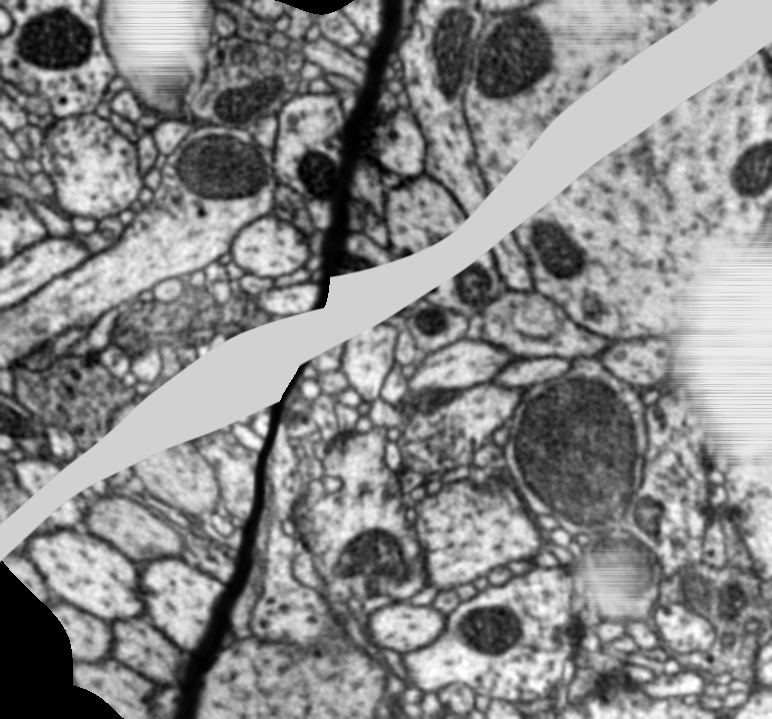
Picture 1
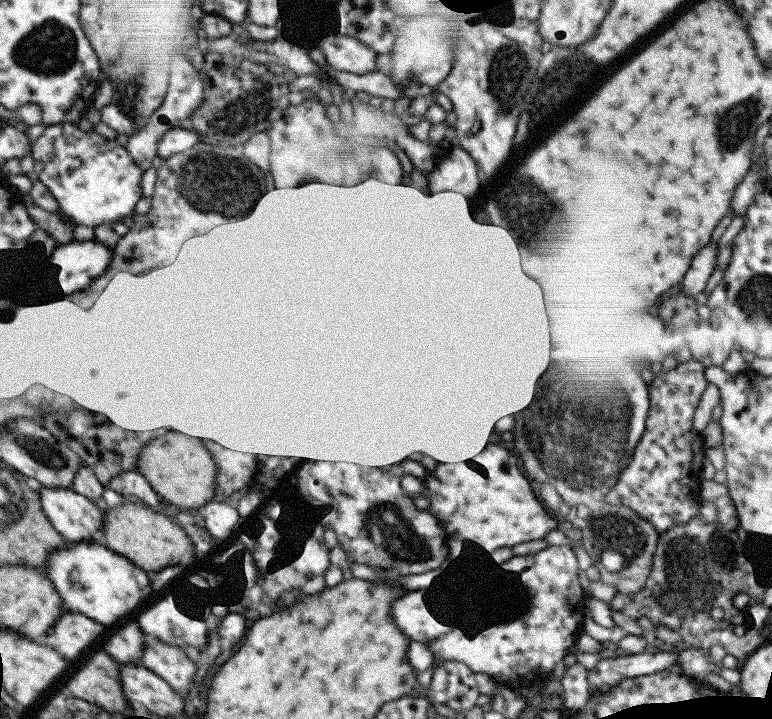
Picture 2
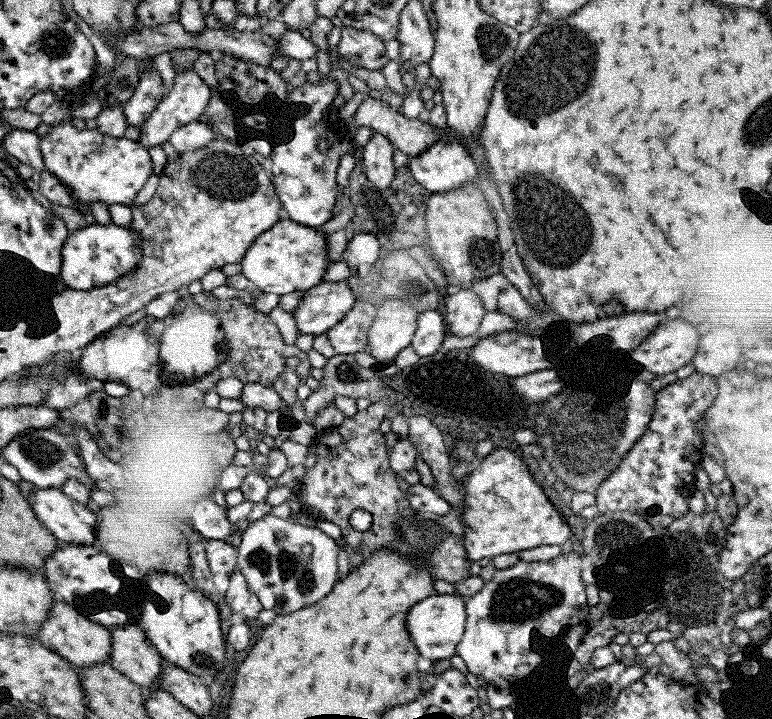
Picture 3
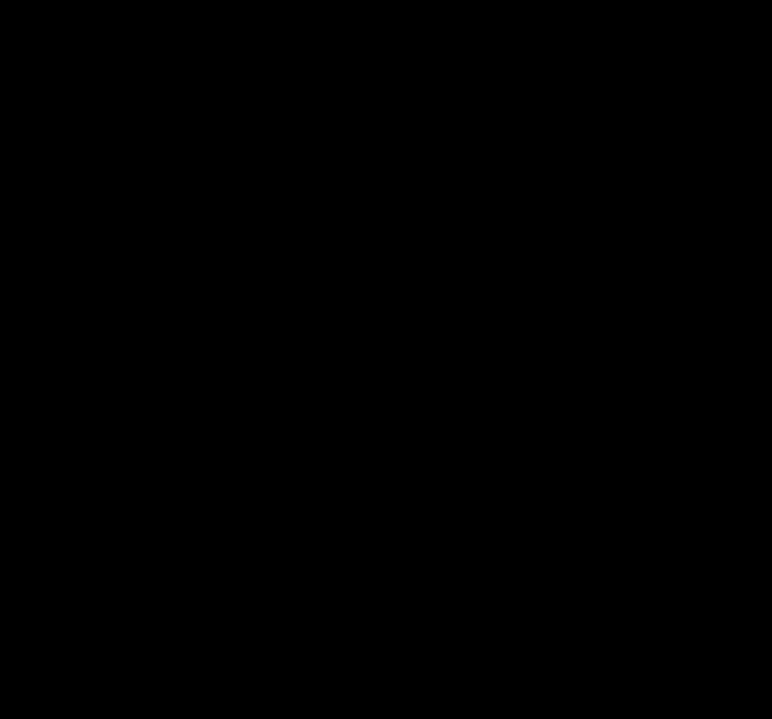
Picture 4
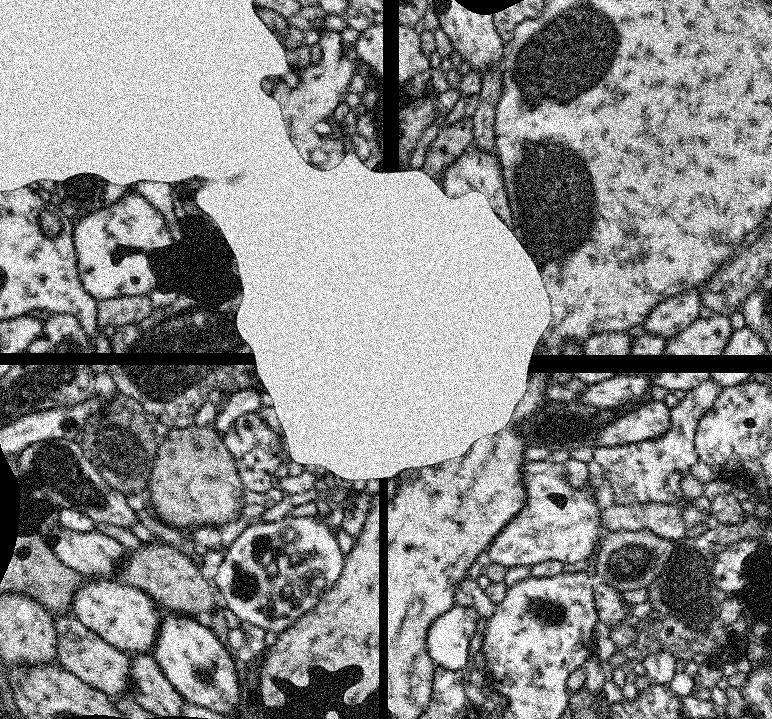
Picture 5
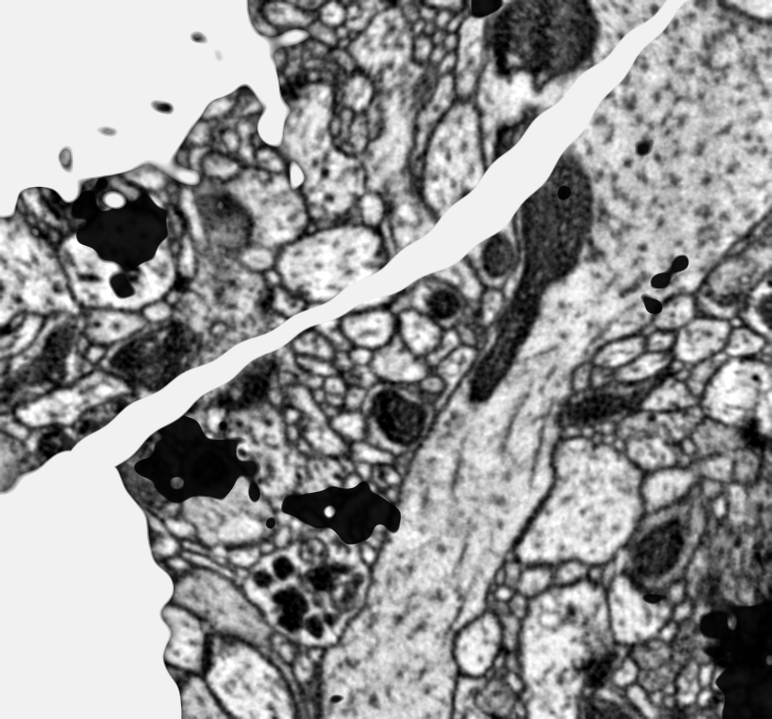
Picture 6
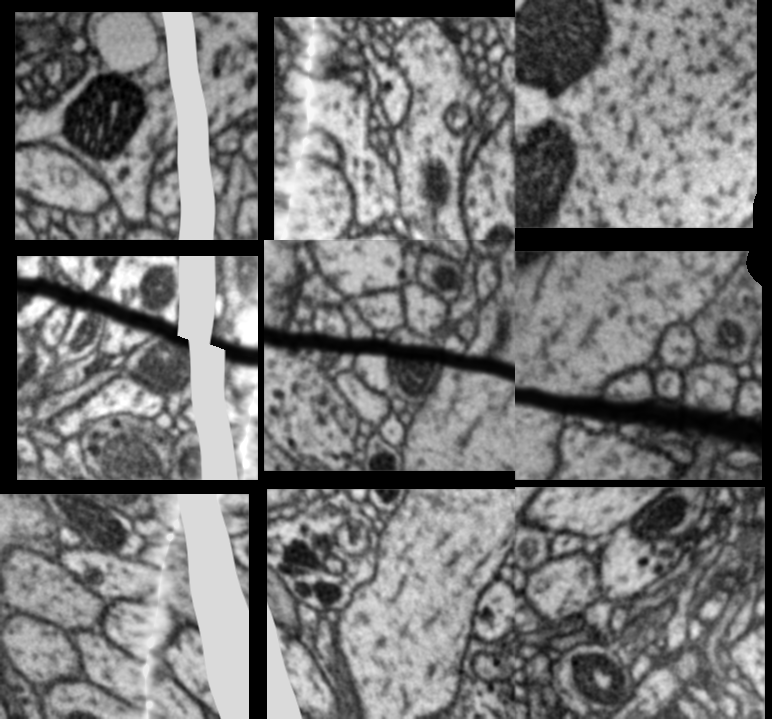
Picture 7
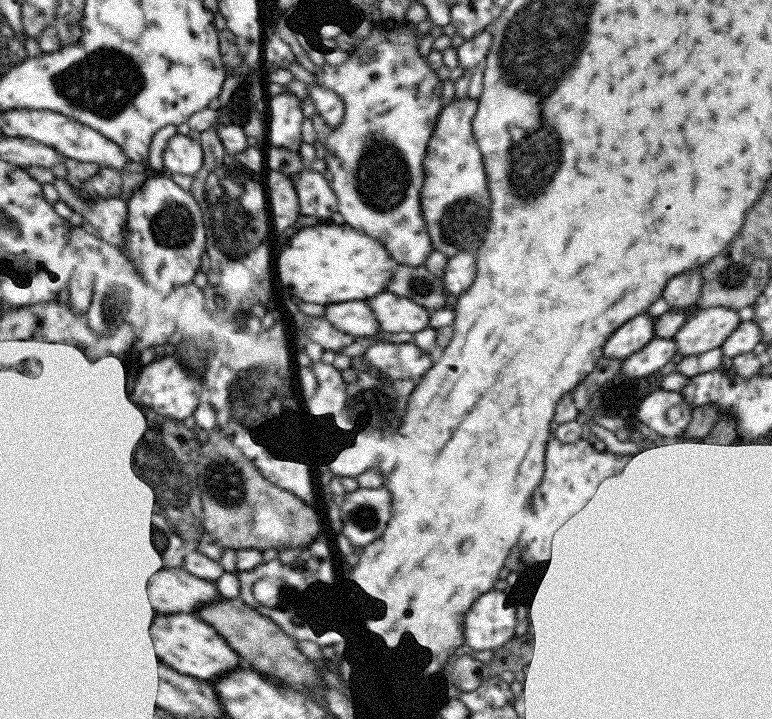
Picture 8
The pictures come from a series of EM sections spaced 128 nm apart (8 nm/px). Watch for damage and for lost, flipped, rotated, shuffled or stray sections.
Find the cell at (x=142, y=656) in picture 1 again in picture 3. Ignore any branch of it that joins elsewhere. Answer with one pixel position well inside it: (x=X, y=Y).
(x=132, y=653)

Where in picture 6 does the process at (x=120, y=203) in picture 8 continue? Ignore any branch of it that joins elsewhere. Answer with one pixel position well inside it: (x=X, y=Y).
(x=35, y=202)

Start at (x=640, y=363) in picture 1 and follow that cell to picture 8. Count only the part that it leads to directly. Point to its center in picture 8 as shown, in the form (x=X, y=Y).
(x=708, y=329)

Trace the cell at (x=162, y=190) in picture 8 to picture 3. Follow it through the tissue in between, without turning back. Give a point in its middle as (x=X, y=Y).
(x=100, y=254)

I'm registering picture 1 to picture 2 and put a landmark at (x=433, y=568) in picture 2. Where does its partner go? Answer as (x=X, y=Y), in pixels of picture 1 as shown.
(x=431, y=588)

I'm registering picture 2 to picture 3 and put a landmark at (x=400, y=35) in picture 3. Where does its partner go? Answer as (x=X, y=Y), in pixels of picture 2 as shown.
(x=406, y=46)

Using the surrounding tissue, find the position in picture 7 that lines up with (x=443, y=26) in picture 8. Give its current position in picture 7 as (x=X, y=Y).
(x=491, y=25)

